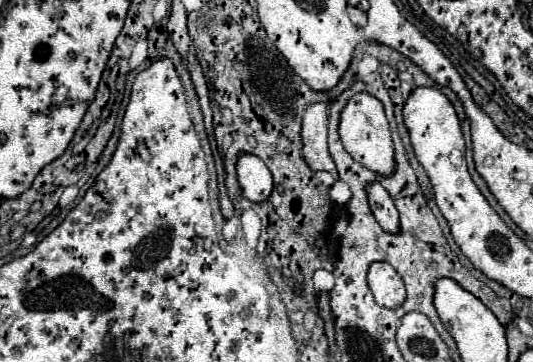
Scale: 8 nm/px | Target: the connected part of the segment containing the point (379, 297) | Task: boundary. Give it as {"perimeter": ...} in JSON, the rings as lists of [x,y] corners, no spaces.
{"perimeter":[[[385,261],[369,265],[367,285],[375,297],[375,303],[381,307],[395,309],[405,301],[405,283],[401,275]]]}

